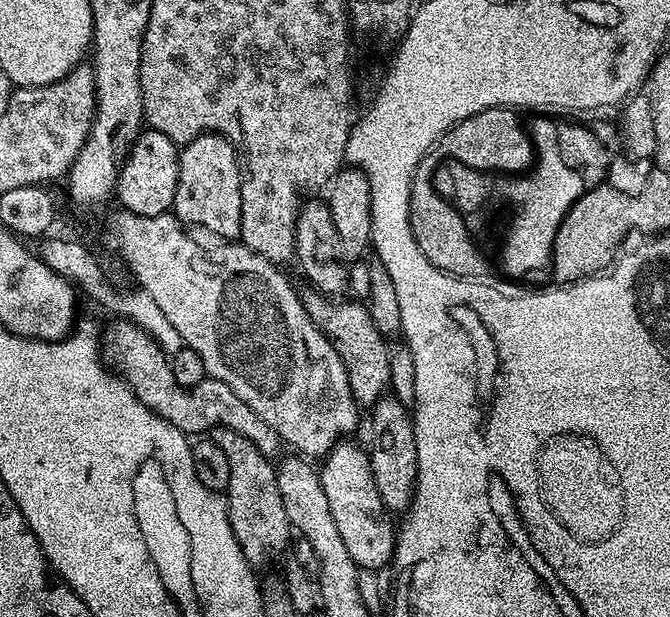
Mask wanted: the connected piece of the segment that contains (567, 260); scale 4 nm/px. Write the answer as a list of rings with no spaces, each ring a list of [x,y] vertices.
[[[601,182],[579,197],[557,228],[550,265],[555,283],[563,286],[597,275],[602,265],[594,253],[595,246],[590,242],[616,242],[626,233],[638,228],[637,220],[629,218],[631,210],[628,190],[608,183]]]

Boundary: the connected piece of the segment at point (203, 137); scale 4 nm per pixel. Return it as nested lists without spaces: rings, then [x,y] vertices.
[[[204,132],[179,149],[178,186],[172,208],[181,224],[197,224],[208,232],[232,242],[239,237],[242,222],[242,190],[240,163],[234,146],[225,136]]]

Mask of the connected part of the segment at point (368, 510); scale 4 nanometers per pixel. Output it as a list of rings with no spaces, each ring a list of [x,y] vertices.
[[[337,442],[327,456],[323,457],[318,471],[322,490],[330,502],[330,514],[342,533],[342,542],[350,558],[354,558],[357,569],[384,568],[393,563],[396,554],[396,533],[393,517],[374,486],[372,467],[368,465],[368,452],[352,442]]]

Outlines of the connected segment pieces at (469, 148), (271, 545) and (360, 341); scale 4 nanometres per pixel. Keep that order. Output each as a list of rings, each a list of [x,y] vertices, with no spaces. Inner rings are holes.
[[[491,107],[490,110],[463,119],[439,137],[434,149],[435,155],[429,154],[421,159],[414,176],[420,176],[420,180],[424,180],[424,172],[428,172],[428,188],[431,188],[439,159],[458,160],[474,169],[478,169],[480,164],[500,164],[500,156],[496,156],[496,152],[500,152],[500,132],[492,132],[492,124],[504,124],[504,174],[525,173],[535,161],[535,152],[529,131],[525,125],[522,126],[518,116],[519,113],[513,108]],[[418,168],[424,168],[424,172],[420,172]]]
[[[214,428],[210,439],[214,446],[222,449],[222,454],[226,454],[226,462],[230,465],[230,482],[226,489],[230,530],[234,530],[234,538],[238,538],[238,546],[242,546],[242,554],[249,564],[253,569],[261,570],[275,556],[283,554],[288,535],[294,532],[286,518],[286,509],[282,507],[282,494],[278,494],[276,468],[250,438],[242,438],[242,434],[236,434],[234,430]]]
[[[315,290],[300,292],[300,303],[304,305],[306,314],[312,323],[327,336],[334,350],[342,358],[342,366],[346,366],[346,378],[350,380],[350,390],[356,403],[371,406],[389,391],[390,358],[389,341],[374,326],[374,318],[370,318],[368,305],[352,298],[336,299],[324,296]]]

